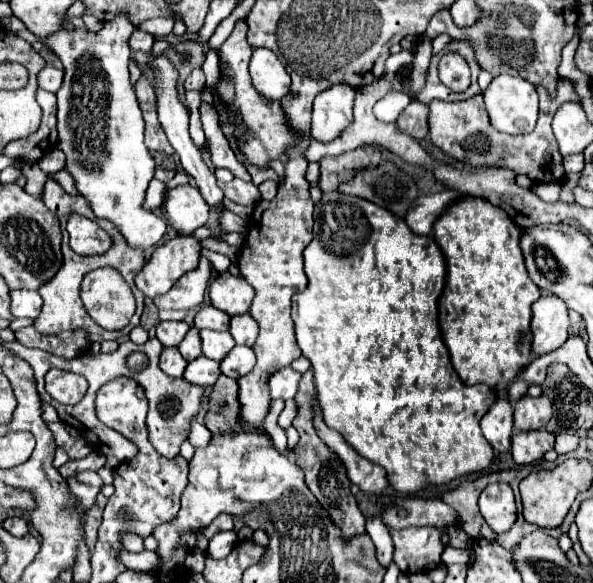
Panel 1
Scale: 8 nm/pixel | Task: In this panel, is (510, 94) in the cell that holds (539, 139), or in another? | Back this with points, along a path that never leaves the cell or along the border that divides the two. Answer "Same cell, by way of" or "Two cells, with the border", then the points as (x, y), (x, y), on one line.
Two cells, with the border (482, 92), (485, 109), (493, 129), (499, 130), (504, 134), (518, 135), (532, 133), (536, 127), (540, 109), (536, 87)

